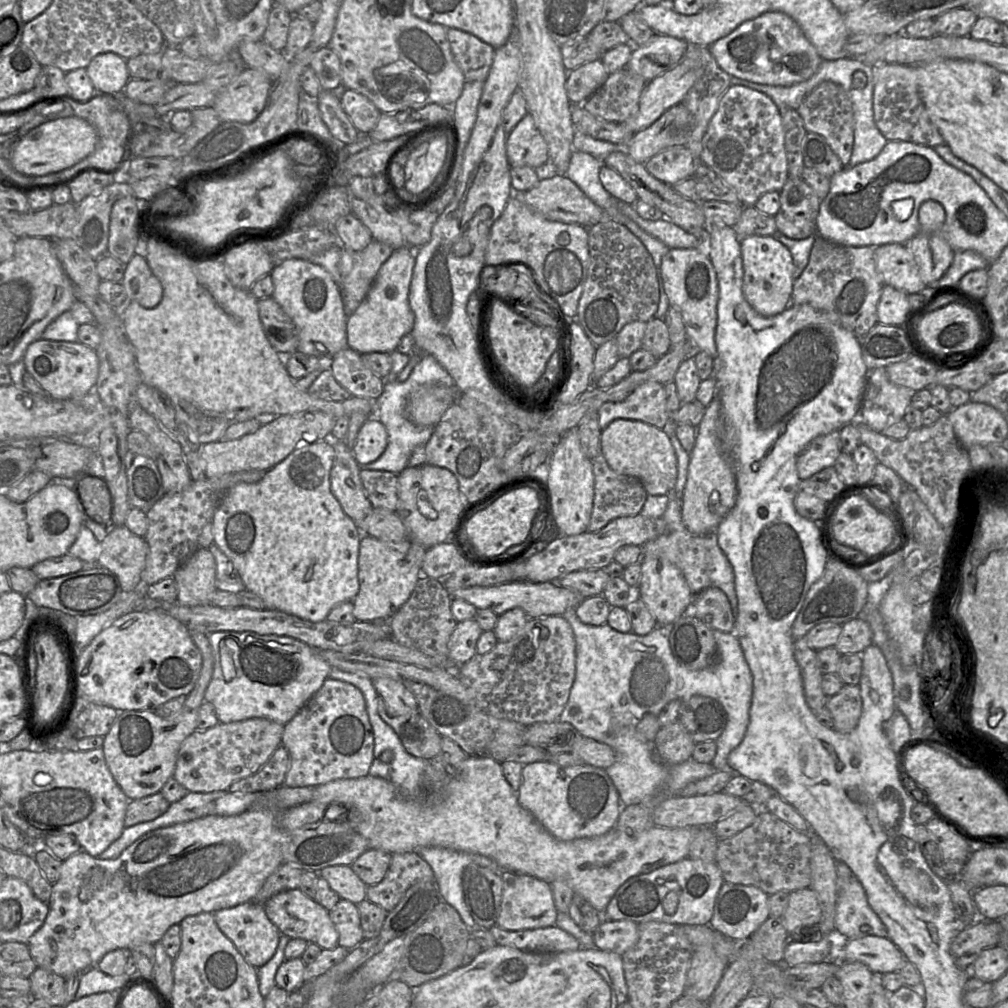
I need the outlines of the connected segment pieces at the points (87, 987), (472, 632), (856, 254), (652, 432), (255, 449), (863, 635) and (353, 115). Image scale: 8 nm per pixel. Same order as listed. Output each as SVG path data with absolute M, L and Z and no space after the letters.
M91 967L81 973L79 987L74 1000L102 992L115 993L124 981L138 975L140 975L138 972L130 976L123 973L120 976L112 977L103 973L97 967Z
M474 618L458 622L448 642L450 664L461 665L475 656L476 643L482 632Z
M816 236L808 264L800 277L794 281L790 305L810 305L858 338L865 336L878 323L877 306L884 287L876 270L874 248L870 246L844 246Z
M615 419L602 430L601 453L617 473L635 477L649 495L666 495L675 487L677 457L667 434L660 428L639 420Z
M321 411L281 415L262 425L256 432L241 438L201 444L199 454L205 462L206 477L215 478L227 473L247 470L267 471L284 460L299 445L323 440L331 433L336 419L338 418Z
M862 618L852 619L842 625L835 649L841 654L861 654L872 644L872 630Z
M346 89L340 102L343 111L360 134L369 134L375 128L381 112L366 96Z

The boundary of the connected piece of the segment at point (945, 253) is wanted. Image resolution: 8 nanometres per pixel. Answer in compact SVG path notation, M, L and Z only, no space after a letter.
M934 200L924 201L918 211L920 232L904 245L911 252L926 286L934 285L952 264L955 251L941 234L946 213Z

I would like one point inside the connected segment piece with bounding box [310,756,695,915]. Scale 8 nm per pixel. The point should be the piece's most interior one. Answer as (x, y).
(480, 813)

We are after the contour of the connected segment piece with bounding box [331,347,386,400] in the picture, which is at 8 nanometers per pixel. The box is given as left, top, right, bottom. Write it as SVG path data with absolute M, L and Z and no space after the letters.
M350 347L333 356L331 371L336 381L352 396L376 400L383 392L386 380L367 368L361 354Z

